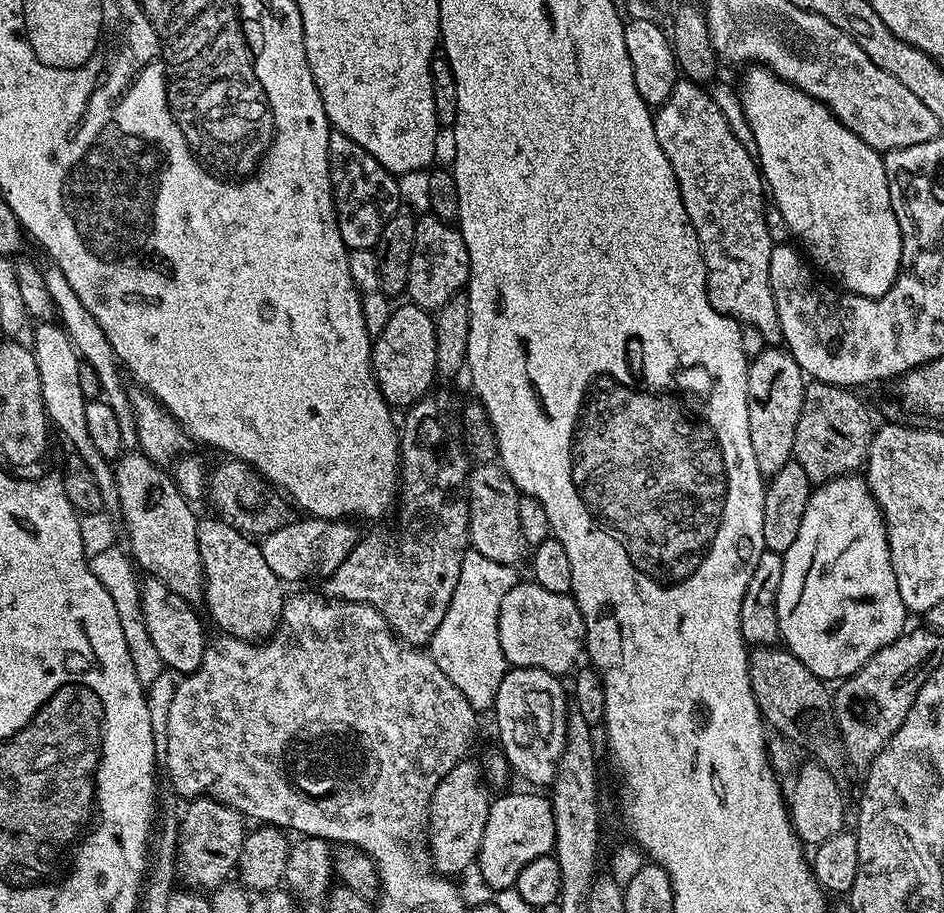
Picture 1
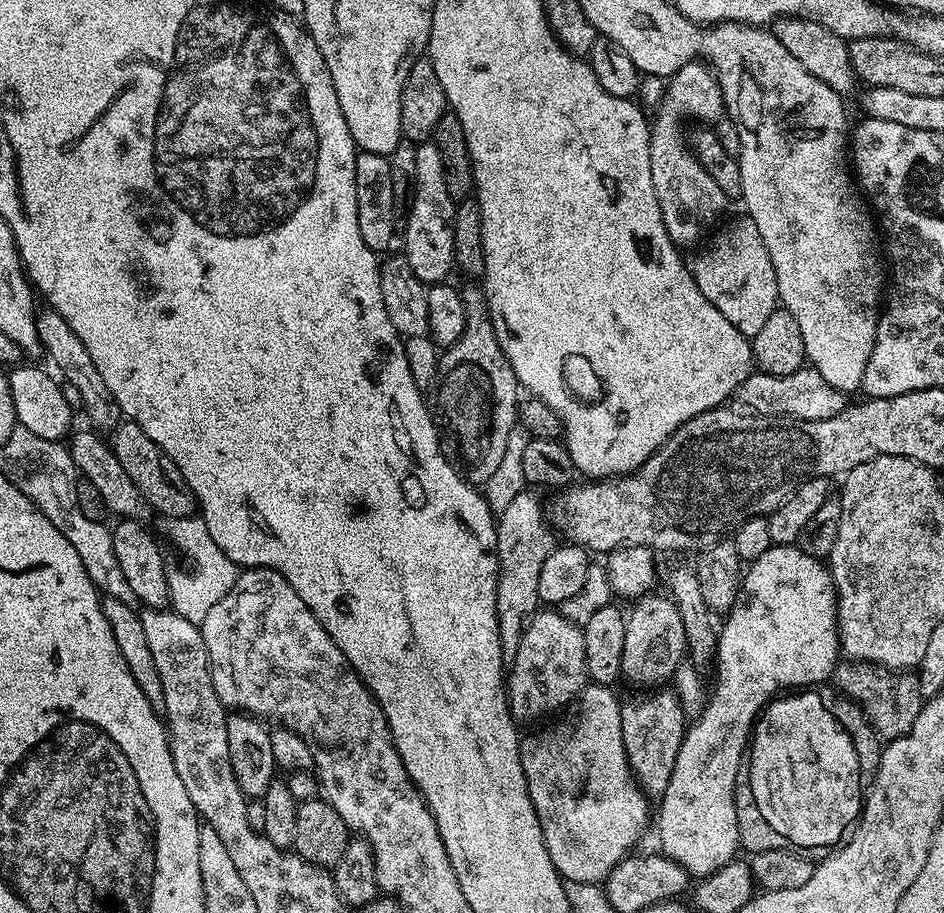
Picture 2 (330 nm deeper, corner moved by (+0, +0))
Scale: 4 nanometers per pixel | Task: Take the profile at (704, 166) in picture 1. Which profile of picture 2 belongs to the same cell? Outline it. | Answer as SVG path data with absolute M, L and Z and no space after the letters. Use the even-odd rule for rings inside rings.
M693 62L682 66L667 81L668 89L664 92L664 101L660 104L660 113L651 121L650 131L650 178L654 178L654 194L662 210L662 218L668 216L668 164L692 164L695 153L690 148L680 148L680 140L685 133L680 128L683 116L693 116L696 122L716 122L725 115L724 95L719 82L707 64Z

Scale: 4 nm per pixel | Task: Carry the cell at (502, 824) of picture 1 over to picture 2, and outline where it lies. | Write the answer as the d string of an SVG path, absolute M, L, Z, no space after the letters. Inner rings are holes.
M671 687L647 692L650 693L646 696L625 699L621 703L622 740L640 791L649 798L659 798L663 796L666 786L670 786L670 774L674 774L674 762L678 762L678 750L684 741L686 717Z

